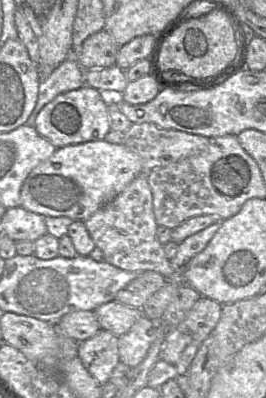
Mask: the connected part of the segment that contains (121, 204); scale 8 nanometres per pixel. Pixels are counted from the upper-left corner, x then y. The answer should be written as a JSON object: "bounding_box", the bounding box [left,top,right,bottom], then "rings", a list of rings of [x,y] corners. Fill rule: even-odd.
{"bounding_box":[84,172,186,285],"rings":[[[146,172],[136,176],[120,194],[99,208],[84,223],[96,247],[104,253],[107,263],[127,271],[155,271],[164,276],[168,282],[177,285],[186,284],[182,269],[171,265],[163,245],[157,239],[158,225]]]}

